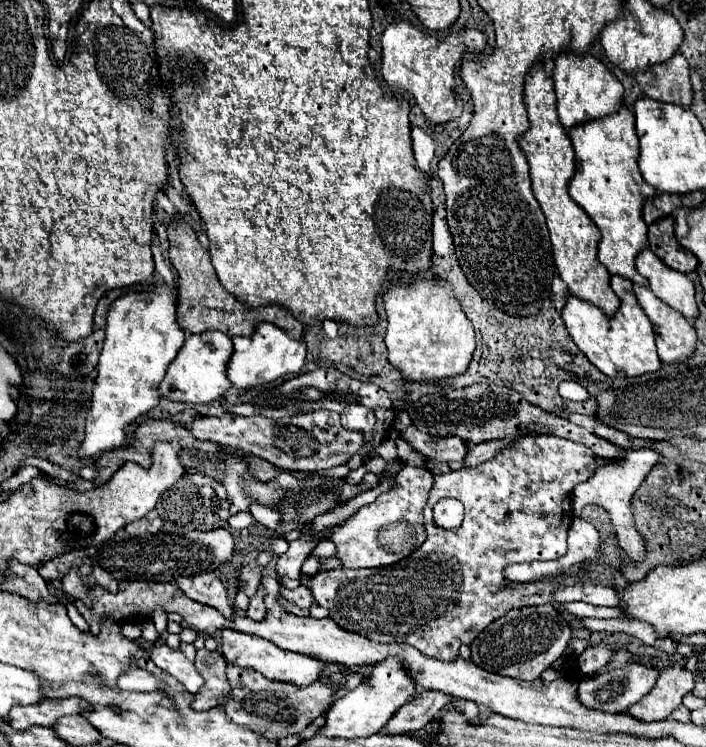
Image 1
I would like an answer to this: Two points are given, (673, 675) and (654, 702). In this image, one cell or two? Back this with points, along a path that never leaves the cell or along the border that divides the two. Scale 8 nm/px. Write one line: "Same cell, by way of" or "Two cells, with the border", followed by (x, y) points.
Same cell, by way of (666, 689)

